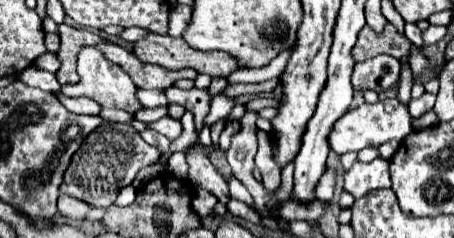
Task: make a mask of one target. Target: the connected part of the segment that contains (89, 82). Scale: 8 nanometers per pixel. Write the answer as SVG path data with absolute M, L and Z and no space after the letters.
M84 47L80 51L80 55L78 55L78 75L80 75L80 83L62 87L62 93L66 97L90 97L92 101L96 101L102 107L118 107L118 109L128 111L130 115L134 115L138 109L144 107L136 97L136 87L134 87L132 79L118 65L104 59L104 55L94 47Z

